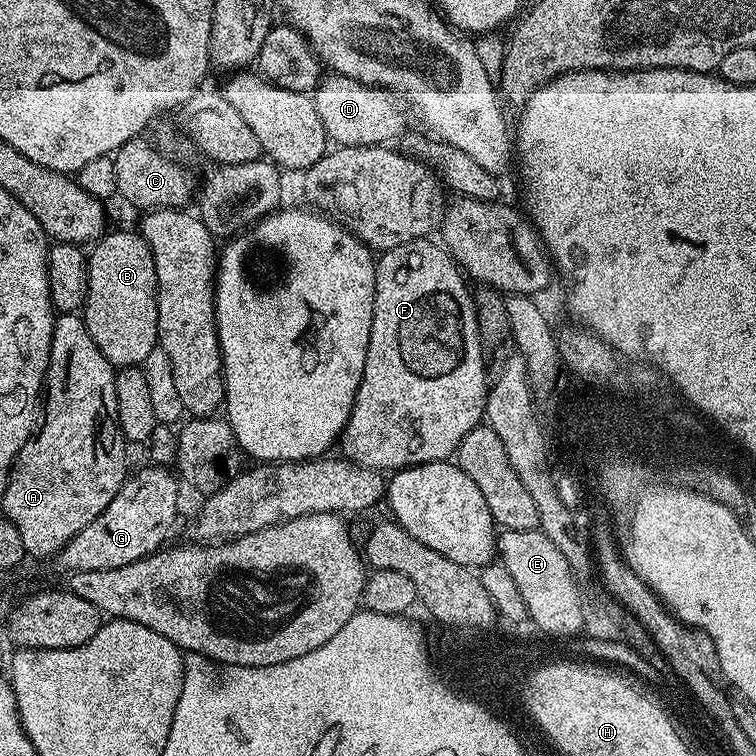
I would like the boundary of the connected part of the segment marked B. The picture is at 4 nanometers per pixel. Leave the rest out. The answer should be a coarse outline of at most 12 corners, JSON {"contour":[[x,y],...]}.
{"contour":[[139,231],[88,257],[82,315],[112,367],[158,346],[158,274]]}

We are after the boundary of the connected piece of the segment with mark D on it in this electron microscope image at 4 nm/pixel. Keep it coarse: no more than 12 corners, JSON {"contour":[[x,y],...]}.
{"contour":[[325,75],[311,93],[329,141],[384,146],[409,127],[393,93]]}

